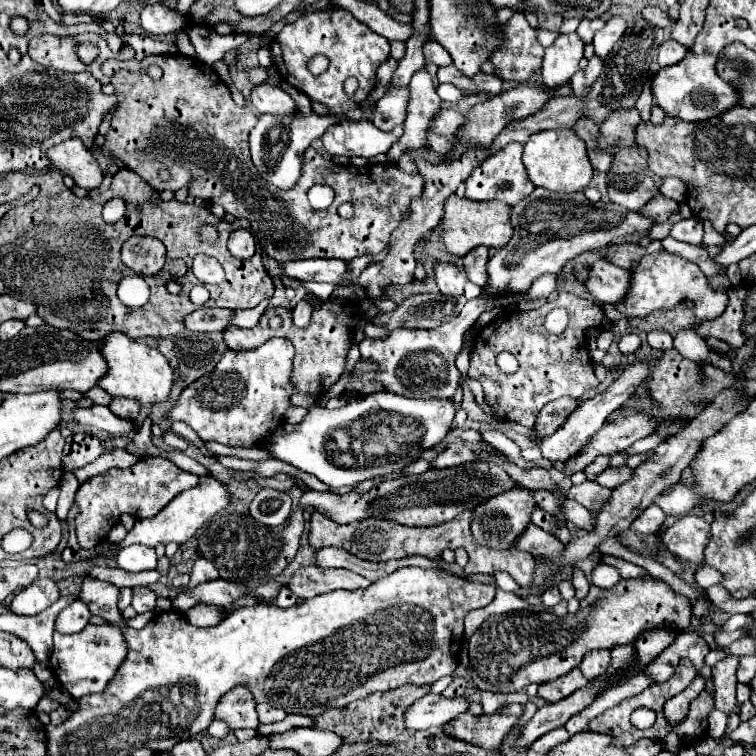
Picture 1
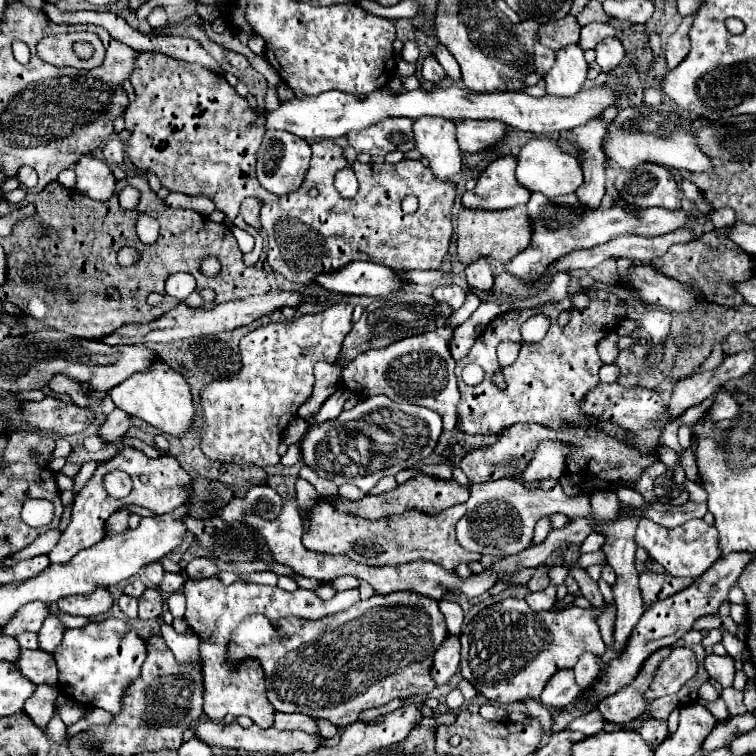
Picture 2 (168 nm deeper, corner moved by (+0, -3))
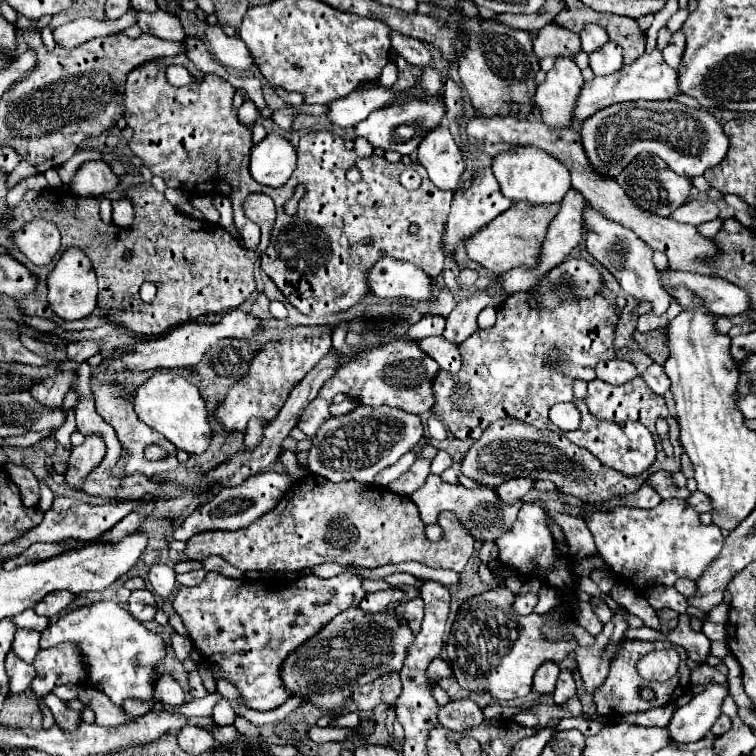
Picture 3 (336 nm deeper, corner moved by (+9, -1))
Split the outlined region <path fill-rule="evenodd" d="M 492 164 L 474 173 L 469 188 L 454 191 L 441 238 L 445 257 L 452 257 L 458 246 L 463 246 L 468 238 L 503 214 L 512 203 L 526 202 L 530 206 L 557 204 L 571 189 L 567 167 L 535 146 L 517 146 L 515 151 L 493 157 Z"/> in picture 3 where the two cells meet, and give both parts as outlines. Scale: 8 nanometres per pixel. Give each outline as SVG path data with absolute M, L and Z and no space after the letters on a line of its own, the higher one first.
M517 146L515 151L493 157L492 164L490 168L501 192L511 203L526 202L530 206L557 204L571 189L567 167L535 146Z
M490 167L477 170L473 175L473 184L467 189L459 188L454 191L454 196L450 204L450 211L447 215L447 221L443 225L443 235L441 238L441 248L445 257L452 257L456 248L464 244L475 233L482 230L499 214L512 205L509 199L502 194L500 186L495 179L493 169Z

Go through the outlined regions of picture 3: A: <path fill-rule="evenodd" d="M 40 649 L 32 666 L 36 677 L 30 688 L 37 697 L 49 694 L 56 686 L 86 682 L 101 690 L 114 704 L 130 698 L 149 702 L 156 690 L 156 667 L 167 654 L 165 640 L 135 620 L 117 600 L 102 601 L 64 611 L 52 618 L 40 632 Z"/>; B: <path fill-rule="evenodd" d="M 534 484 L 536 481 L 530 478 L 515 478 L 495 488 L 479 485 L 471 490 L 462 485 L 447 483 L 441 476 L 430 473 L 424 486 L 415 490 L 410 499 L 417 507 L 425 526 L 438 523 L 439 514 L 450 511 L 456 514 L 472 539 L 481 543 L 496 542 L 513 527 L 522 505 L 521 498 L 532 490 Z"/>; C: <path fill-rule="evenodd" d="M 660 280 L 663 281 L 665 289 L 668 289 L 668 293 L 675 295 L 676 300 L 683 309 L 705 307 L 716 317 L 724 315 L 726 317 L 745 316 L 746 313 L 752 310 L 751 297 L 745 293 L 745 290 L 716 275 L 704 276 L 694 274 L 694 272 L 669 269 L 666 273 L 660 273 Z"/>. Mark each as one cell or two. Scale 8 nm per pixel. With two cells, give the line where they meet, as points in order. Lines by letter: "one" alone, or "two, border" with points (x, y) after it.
A: two, border (40, 649), (51, 647), (67, 640), (74, 643), (87, 669), (85, 681)
B: two, border (495, 488), (494, 493), (502, 501), (510, 504), (520, 501)
C: one

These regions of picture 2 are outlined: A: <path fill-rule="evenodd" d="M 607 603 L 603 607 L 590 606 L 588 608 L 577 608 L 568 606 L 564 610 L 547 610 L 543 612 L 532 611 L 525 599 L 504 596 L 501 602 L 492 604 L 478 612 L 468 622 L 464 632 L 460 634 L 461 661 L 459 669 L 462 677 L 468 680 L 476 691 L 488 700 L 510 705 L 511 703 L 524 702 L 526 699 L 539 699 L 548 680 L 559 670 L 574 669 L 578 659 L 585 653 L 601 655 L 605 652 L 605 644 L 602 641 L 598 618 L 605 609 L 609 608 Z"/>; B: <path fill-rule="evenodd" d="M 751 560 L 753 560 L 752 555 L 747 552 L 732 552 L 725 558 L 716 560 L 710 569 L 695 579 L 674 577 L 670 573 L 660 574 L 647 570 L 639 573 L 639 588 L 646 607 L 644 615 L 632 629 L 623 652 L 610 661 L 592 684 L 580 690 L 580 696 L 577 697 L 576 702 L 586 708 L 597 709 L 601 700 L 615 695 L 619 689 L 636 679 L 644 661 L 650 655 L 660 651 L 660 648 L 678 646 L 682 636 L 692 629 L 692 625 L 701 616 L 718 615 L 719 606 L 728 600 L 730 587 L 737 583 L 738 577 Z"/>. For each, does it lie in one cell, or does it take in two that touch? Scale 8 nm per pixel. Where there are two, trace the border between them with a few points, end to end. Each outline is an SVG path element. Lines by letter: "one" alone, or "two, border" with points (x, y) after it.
A: one
B: two, border (693, 579), (687, 586), (667, 597), (659, 599), (646, 608)

